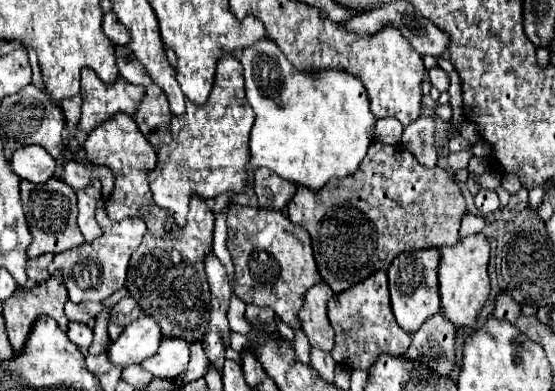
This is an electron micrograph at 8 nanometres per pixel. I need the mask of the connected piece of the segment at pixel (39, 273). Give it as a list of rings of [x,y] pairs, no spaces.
[[[44,254],[44,256],[40,256],[40,258],[30,258],[28,260],[28,268],[26,268],[26,274],[28,274],[28,280],[32,280],[32,282],[44,282],[44,280],[48,280],[50,278],[50,274],[48,274],[48,264],[52,262],[52,254]]]

